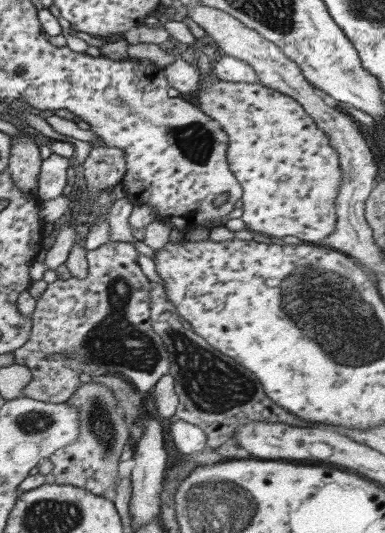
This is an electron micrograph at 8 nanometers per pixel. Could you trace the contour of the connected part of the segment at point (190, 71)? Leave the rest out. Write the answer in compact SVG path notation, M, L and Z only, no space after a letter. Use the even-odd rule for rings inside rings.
M173 59L161 67L164 79L169 88L174 88L182 98L192 99L199 84L198 69L182 59Z

